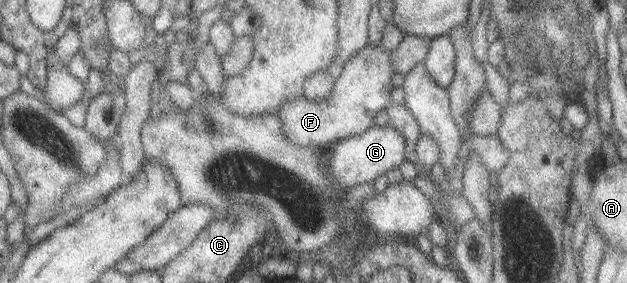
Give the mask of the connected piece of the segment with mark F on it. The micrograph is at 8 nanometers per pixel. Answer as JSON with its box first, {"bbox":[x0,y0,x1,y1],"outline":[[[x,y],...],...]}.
{"bbox":[275,42,394,151],"outline":[[[367,42],[354,57],[344,61],[345,64],[333,81],[332,89],[325,100],[285,99],[278,106],[278,113],[275,113],[285,138],[298,147],[313,145],[326,151],[337,140],[360,135],[373,126],[376,113],[388,105],[389,92],[392,90],[390,76],[394,71],[389,53],[380,43],[373,47]]]}

